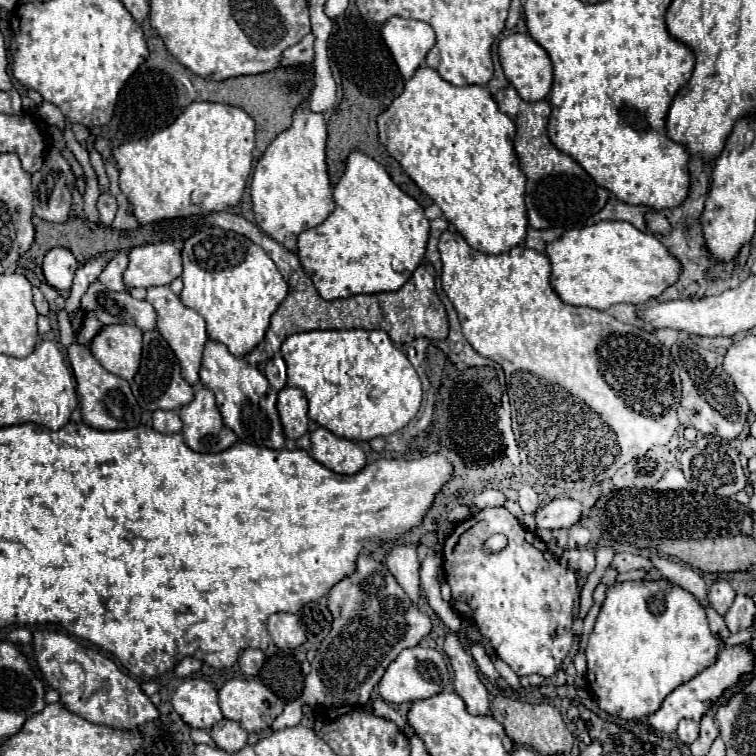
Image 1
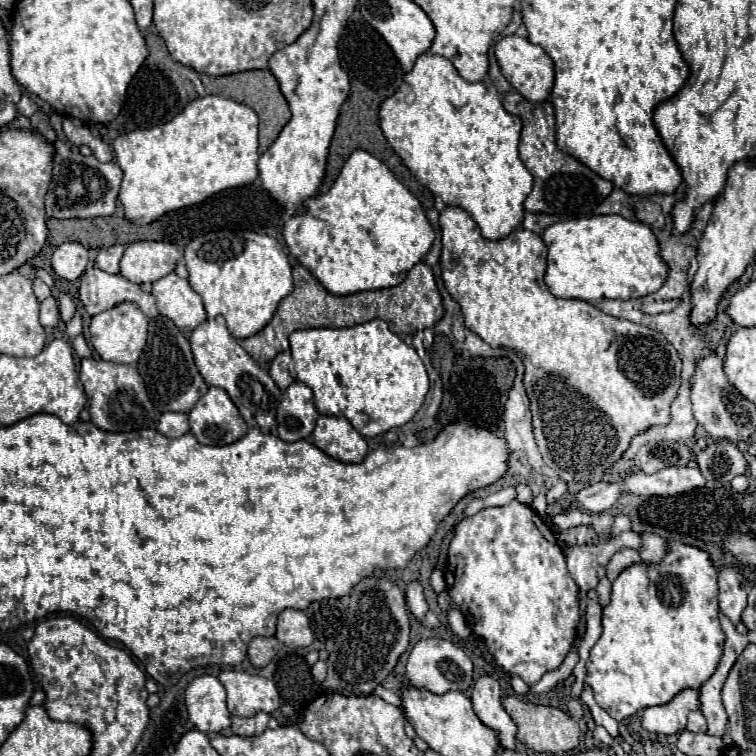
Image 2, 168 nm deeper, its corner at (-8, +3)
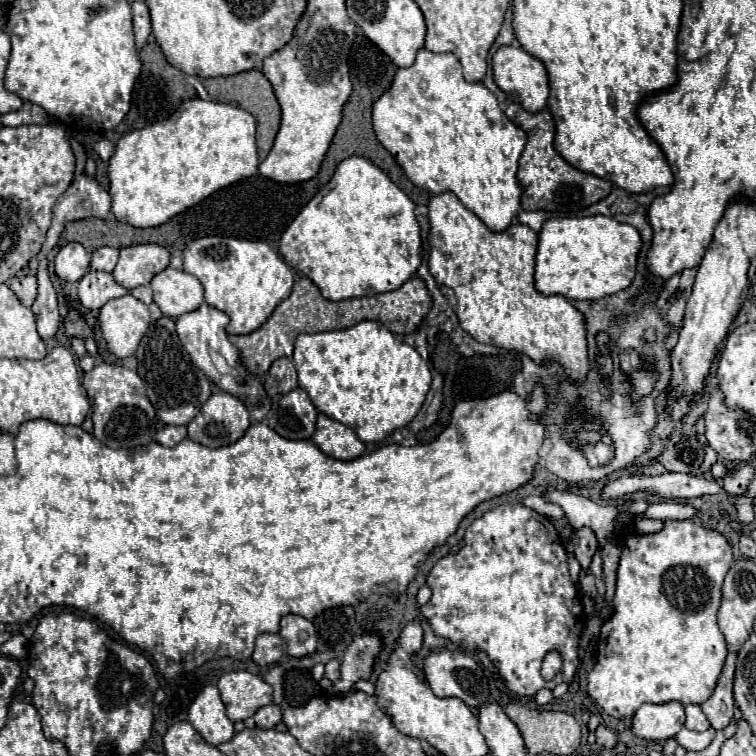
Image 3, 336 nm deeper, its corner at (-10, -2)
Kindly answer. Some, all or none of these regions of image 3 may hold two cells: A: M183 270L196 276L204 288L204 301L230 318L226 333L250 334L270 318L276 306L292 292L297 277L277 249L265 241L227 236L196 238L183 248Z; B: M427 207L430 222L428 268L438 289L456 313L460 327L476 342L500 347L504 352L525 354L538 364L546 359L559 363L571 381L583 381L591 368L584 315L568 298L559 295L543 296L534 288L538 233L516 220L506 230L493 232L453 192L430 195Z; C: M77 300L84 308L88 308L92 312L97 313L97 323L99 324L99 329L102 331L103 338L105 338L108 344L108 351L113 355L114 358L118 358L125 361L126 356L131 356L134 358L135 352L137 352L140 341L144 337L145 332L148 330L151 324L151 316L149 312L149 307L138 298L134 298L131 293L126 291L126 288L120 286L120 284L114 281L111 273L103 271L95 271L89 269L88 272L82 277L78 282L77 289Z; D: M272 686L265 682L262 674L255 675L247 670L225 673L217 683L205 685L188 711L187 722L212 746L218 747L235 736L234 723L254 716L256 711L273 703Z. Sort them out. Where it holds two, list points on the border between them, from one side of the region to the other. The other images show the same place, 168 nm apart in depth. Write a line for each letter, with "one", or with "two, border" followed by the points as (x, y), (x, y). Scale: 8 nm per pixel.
A: one
B: one
C: two, border (128, 292), (110, 299), (97, 313)
D: two, border (215, 684), (225, 709), (225, 715), (233, 723)

